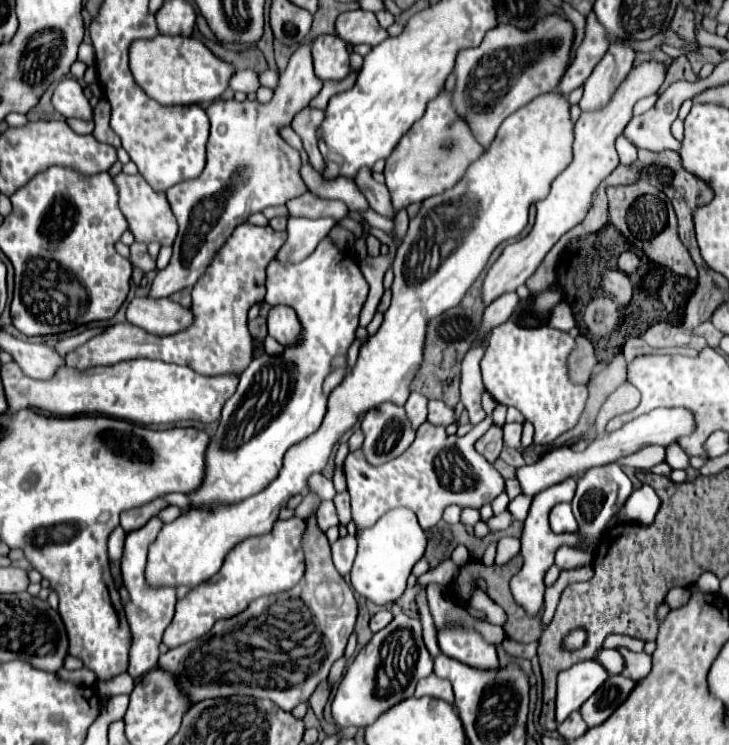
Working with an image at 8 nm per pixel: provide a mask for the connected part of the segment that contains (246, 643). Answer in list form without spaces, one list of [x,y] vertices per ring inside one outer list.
[[[314,513],[306,519],[306,527],[306,571],[296,587],[260,597],[240,615],[220,619],[204,639],[194,639],[160,655],[158,667],[172,671],[180,679],[180,687],[192,695],[192,703],[228,695],[250,695],[272,699],[284,711],[292,711],[314,693],[328,677],[332,663],[344,655],[356,623],[356,599],[330,559],[330,543],[324,531],[320,531]]]

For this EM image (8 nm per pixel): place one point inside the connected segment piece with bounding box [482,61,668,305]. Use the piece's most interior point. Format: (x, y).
(594, 155)

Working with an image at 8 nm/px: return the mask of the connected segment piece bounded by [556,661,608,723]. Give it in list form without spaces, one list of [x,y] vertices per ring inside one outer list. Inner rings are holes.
[[[582,661],[558,675],[556,695],[556,721],[562,723],[572,711],[578,711],[582,703],[606,681],[608,671],[598,661]]]

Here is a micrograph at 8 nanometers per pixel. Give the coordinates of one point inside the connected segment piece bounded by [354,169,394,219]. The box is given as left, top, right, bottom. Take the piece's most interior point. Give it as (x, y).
(378, 197)

